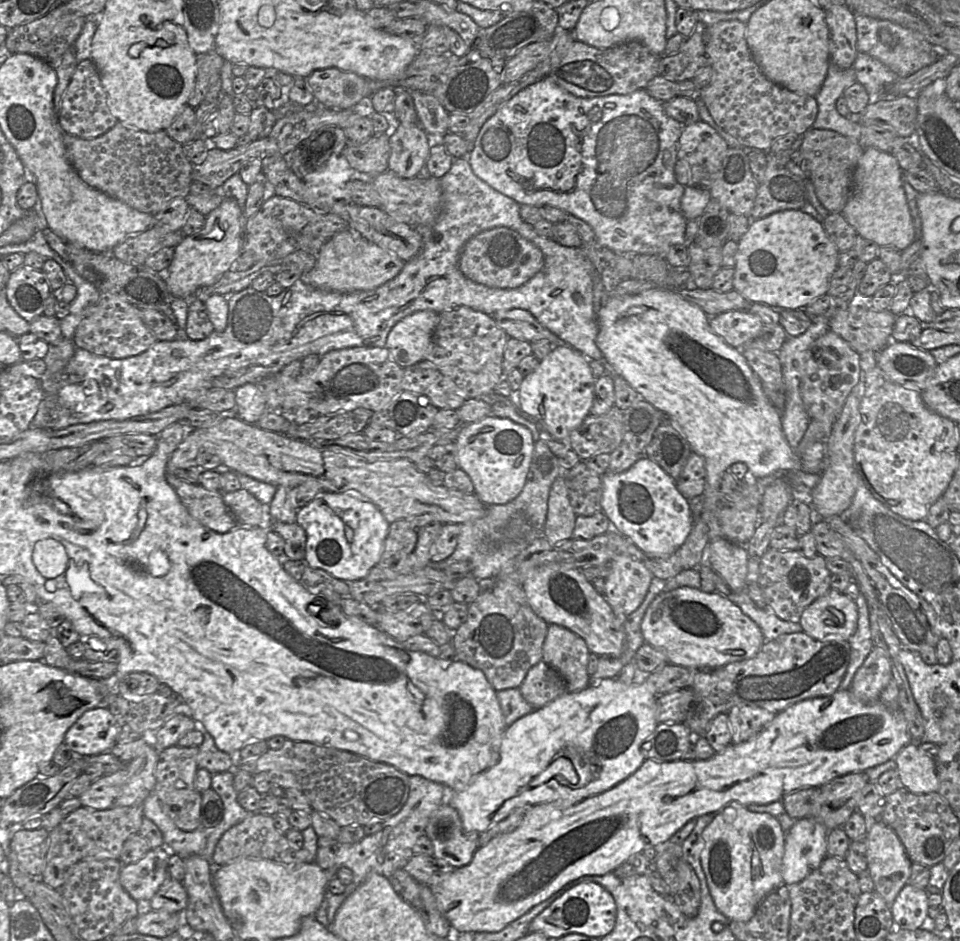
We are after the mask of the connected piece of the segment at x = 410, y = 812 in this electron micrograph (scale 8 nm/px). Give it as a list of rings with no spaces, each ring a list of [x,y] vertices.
[[[409,776],[409,794],[402,809],[383,822],[382,829],[369,836],[365,836],[355,844],[341,844],[336,846],[335,864],[325,870],[327,879],[336,877],[340,867],[349,868],[353,873],[353,881],[346,886],[342,894],[333,895],[326,892],[327,911],[326,917],[330,925],[335,914],[345,899],[361,885],[370,874],[376,873],[388,879],[393,873],[404,868],[408,860],[414,855],[412,848],[417,839],[425,834],[425,828],[435,811],[447,800],[447,789],[443,784],[428,780],[422,776]]]

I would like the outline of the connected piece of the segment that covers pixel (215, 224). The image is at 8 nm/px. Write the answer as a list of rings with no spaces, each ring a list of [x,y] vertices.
[[[224,198],[221,204],[205,216],[205,224],[197,233],[186,236],[174,247],[173,259],[165,271],[158,274],[173,297],[189,300],[197,296],[200,288],[214,284],[229,271],[242,249],[245,218],[238,203]]]

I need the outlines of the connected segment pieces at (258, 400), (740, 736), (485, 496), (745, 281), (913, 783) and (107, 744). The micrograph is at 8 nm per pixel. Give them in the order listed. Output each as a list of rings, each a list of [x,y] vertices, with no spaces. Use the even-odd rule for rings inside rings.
[[[247,383],[234,390],[236,399],[235,415],[249,424],[256,424],[268,410],[265,397],[258,386]]]
[[[736,705],[727,714],[731,728],[731,744],[740,744],[754,738],[776,716],[767,709],[750,705]]]
[[[489,415],[462,426],[455,441],[457,464],[472,481],[474,494],[486,506],[504,505],[522,492],[532,462],[535,441],[531,432],[512,420]]]
[[[782,210],[764,218],[752,219],[748,232],[738,243],[734,290],[751,303],[790,310],[805,309],[817,298],[827,294],[831,278],[838,268],[838,254],[824,226],[802,210]]]
[[[910,742],[895,757],[902,787],[914,794],[938,792],[936,757],[924,754],[918,744]]]
[[[105,705],[85,711],[65,733],[63,743],[78,757],[110,751],[122,722]]]

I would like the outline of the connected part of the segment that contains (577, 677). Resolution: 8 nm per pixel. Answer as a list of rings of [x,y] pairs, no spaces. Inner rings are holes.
[[[548,625],[542,660],[564,679],[568,692],[577,692],[589,685],[589,655],[581,637],[559,625]]]

